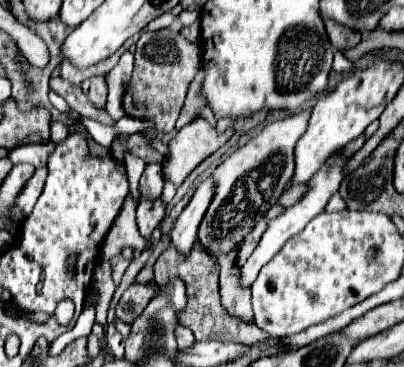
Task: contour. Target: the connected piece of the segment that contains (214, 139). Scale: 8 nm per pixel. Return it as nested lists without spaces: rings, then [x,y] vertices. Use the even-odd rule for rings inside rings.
[[[195,118],[193,122],[183,126],[169,142],[171,156],[163,166],[165,178],[175,186],[181,186],[189,172],[195,170],[197,164],[201,164],[209,154],[221,148],[233,136],[233,132],[235,132],[233,128],[217,132],[203,118]]]

